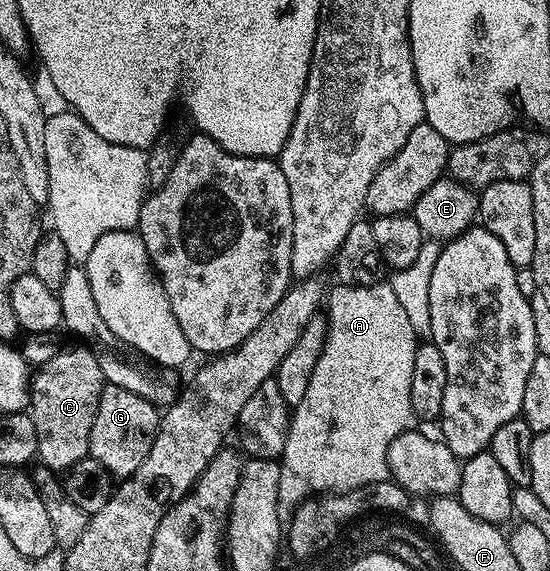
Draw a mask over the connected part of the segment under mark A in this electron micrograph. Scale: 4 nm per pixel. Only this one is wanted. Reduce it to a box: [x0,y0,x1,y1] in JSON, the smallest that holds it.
[278,281,418,513]

